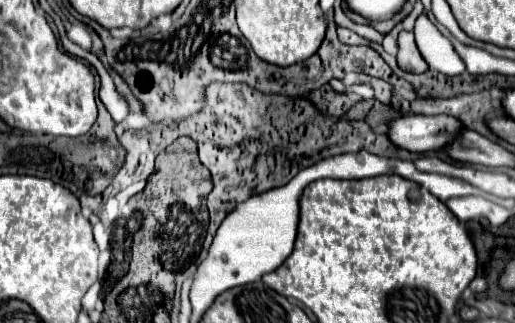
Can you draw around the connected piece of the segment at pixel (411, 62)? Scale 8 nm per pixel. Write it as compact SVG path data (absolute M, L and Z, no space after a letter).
M400 31L396 59L398 59L398 67L408 73L424 73L428 69L426 61L422 59L422 55L414 43L414 35L410 31Z

